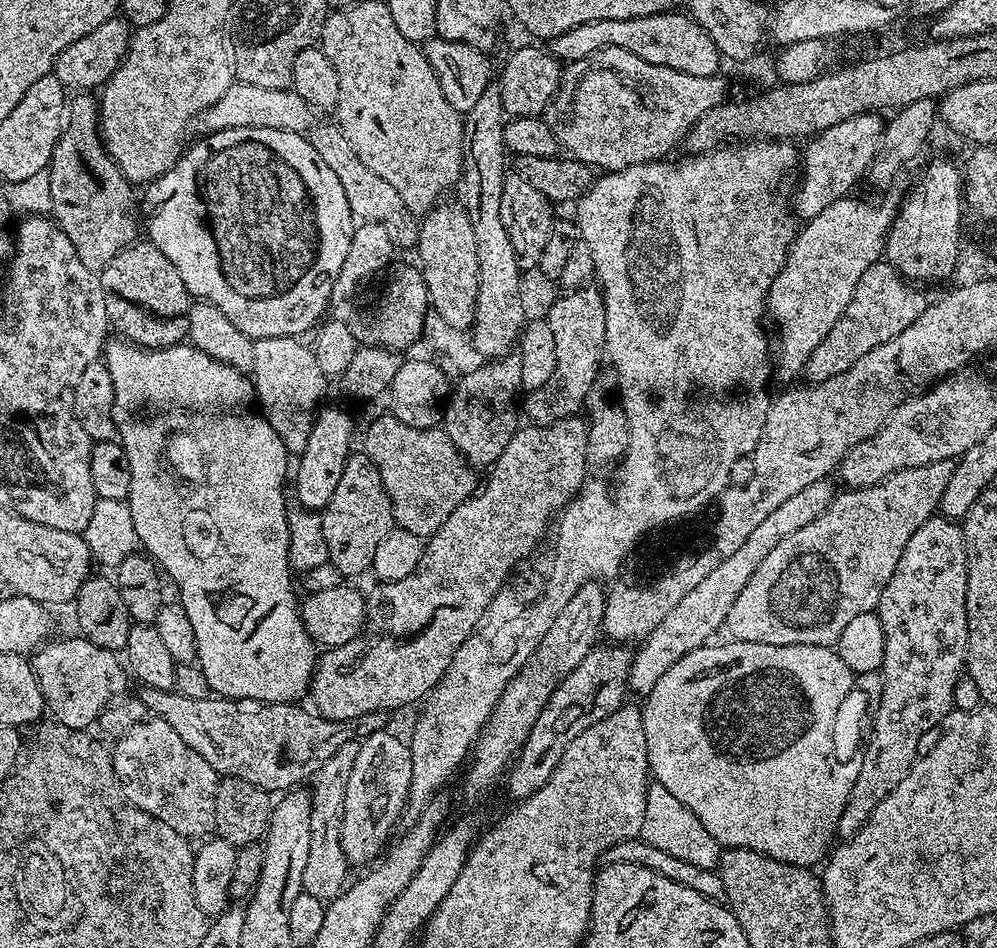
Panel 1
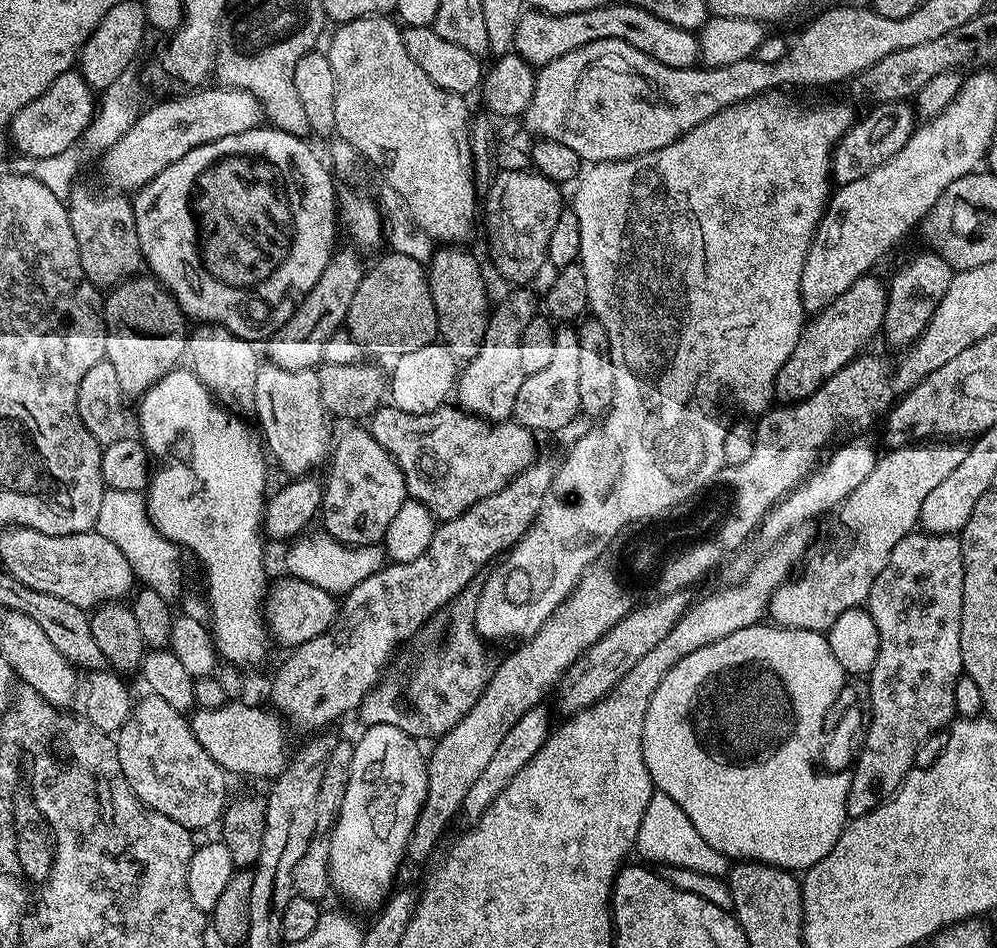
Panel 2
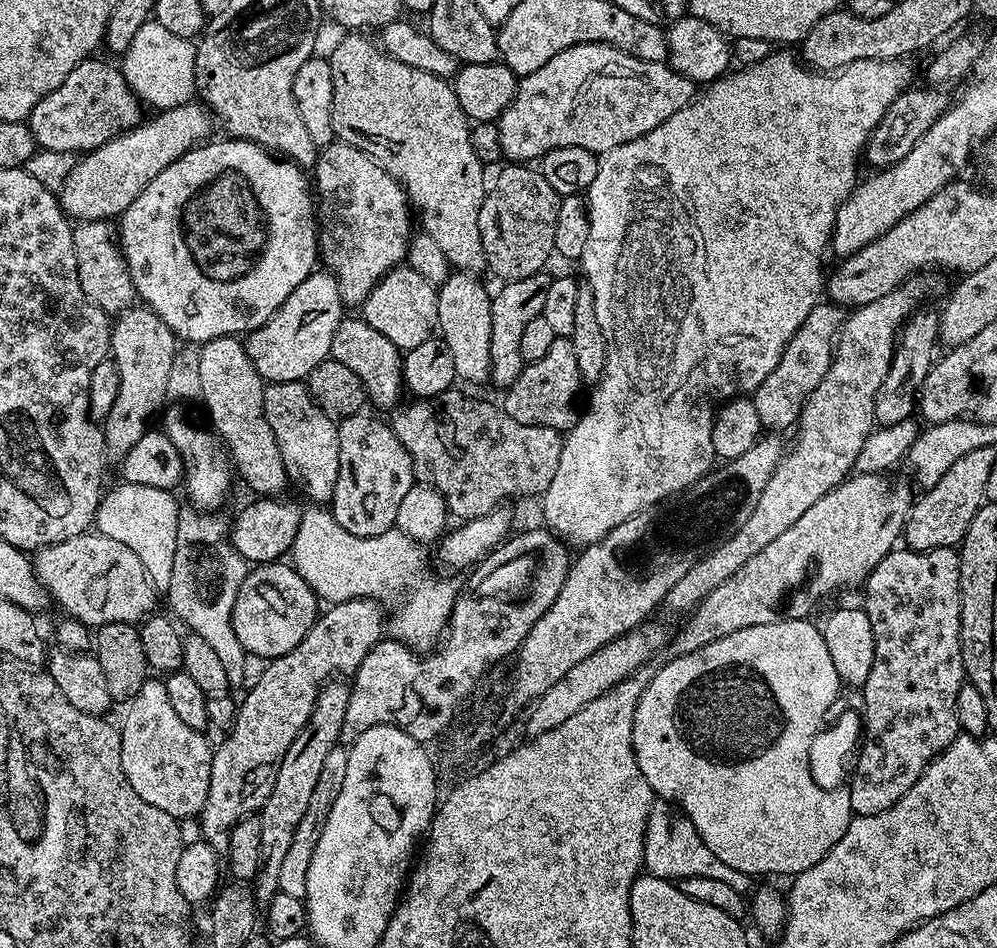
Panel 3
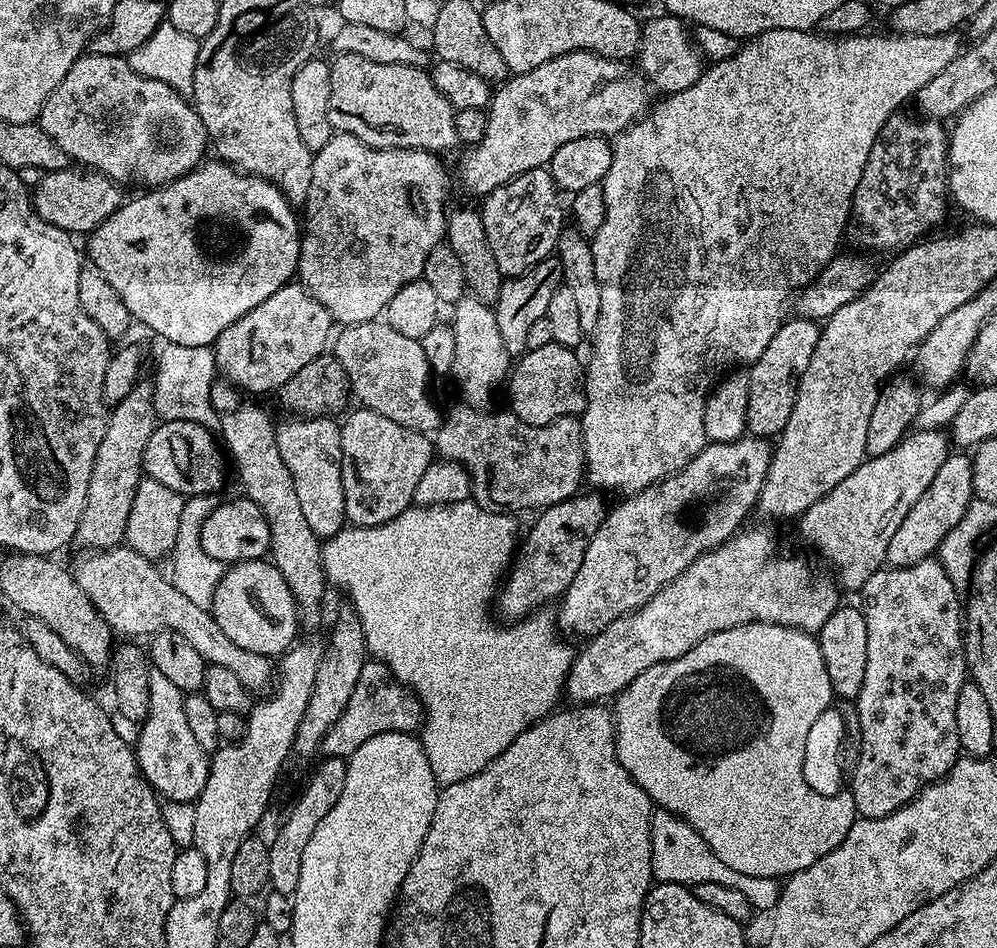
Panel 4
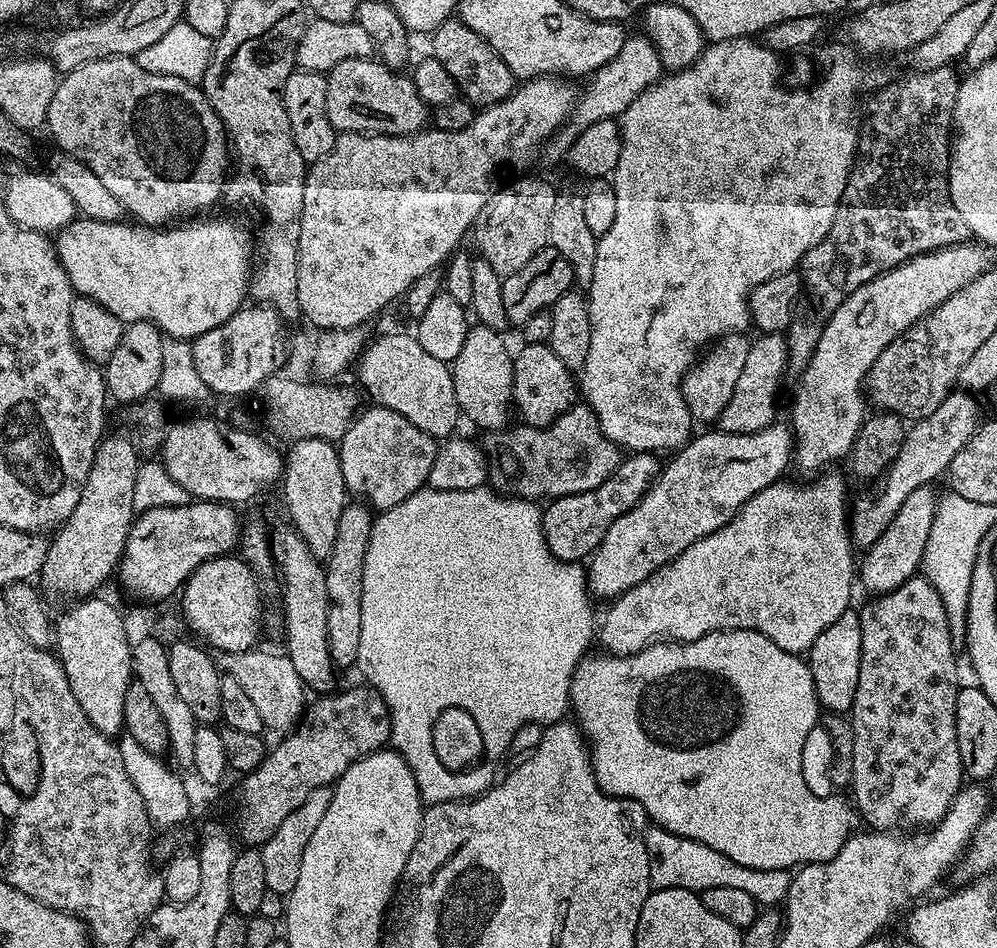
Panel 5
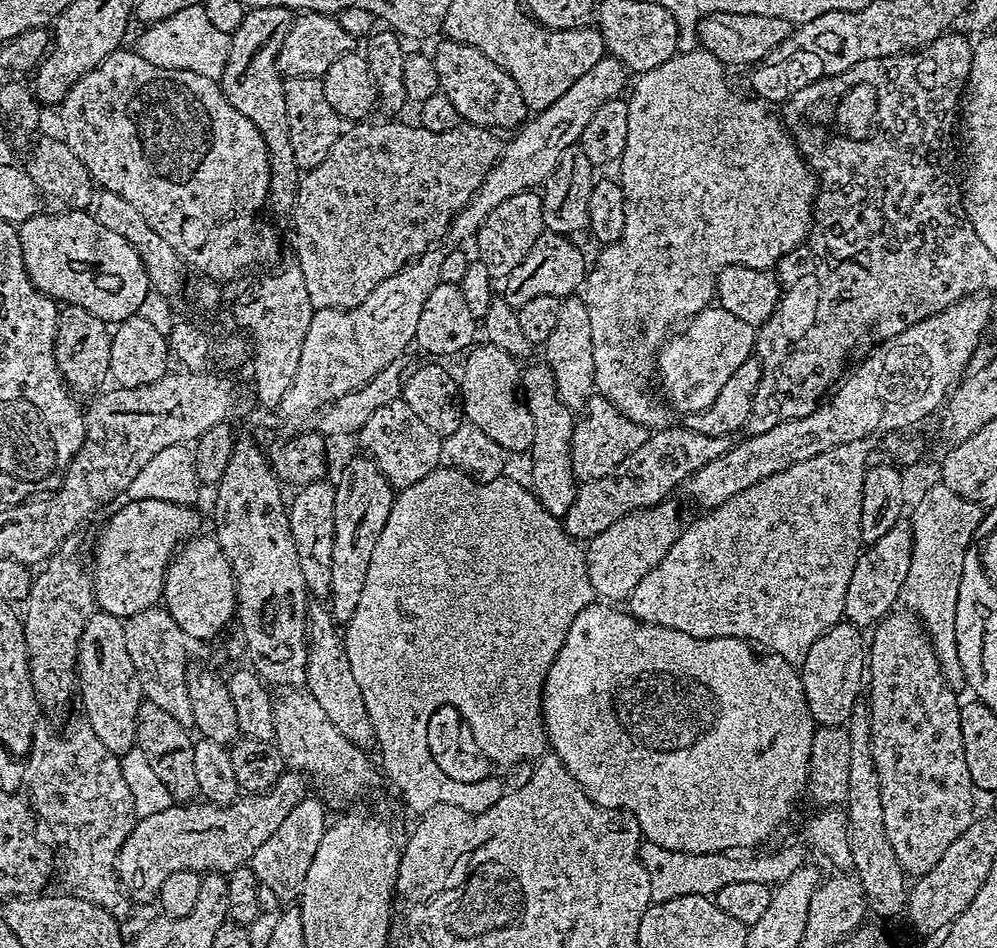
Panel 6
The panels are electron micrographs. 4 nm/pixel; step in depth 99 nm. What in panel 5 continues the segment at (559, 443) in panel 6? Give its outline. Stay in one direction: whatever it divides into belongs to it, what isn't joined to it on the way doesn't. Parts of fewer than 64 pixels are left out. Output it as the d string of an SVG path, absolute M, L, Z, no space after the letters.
M525 343L523 345L524 349L519 353L518 351L515 353L512 365L514 366L514 386L512 387L512 399L514 401L515 411L518 413L519 419L523 421L523 423L529 424L530 426L534 426L535 428L545 428L547 424L552 424L556 421L560 415L564 413L564 411L569 408L569 406L577 403L578 400L578 380L574 375L573 369L568 368L566 366L566 362L562 362L562 358L558 358L558 354L554 354L554 350L549 348L547 344L529 344Z

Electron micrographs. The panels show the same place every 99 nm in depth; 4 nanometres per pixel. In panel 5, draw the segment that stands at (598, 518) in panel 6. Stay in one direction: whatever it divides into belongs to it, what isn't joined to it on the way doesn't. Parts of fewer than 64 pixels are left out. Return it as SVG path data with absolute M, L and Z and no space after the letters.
M633 452L621 459L618 470L614 470L614 474L610 474L610 478L602 482L602 486L594 486L594 490L586 490L582 494L555 497L547 505L549 508L545 507L542 512L544 537L549 550L560 560L580 562L591 557L599 548L608 527L648 493L648 487L660 475L661 467L659 455Z

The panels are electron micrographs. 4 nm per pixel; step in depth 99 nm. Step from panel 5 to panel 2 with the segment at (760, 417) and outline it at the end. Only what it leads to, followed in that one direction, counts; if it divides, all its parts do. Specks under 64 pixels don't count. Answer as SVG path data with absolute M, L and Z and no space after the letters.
M876 274L858 278L846 294L842 294L830 306L815 313L816 320L807 325L800 333L798 346L794 346L794 354L782 366L776 379L774 393L777 401L785 405L804 400L817 392L831 376L838 374L851 360L865 351L864 348L875 336L881 335L884 327L884 315L888 306L888 289L885 281L880 281Z

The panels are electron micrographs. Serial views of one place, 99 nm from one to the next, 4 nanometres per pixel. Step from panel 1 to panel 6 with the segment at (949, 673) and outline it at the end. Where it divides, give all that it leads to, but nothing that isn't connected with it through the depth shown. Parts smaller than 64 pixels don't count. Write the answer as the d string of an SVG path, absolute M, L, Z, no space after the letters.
M911 610L900 611L889 612L871 629L866 644L866 703L886 838L890 838L890 846L894 846L894 854L905 873L919 878L938 866L938 858L946 854L950 842L972 824L974 789L970 770L966 770L966 750L962 746L961 701L944 682L935 646L919 616Z

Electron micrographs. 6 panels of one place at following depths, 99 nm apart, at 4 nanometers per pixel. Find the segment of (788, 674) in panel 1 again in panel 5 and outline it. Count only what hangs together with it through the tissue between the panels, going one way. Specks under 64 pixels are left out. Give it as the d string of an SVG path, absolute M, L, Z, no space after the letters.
M754 630L711 632L697 640L683 642L653 642L633 656L592 655L585 655L572 675L570 712L573 717L576 715L575 723L584 733L596 781L605 794L621 796L623 800L637 800L644 808L645 817L655 827L665 828L694 842L702 842L702 846L710 846L710 850L718 850L718 854L726 854L734 862L754 870L792 870L797 866L826 862L839 854L850 835L848 823L852 816L854 820L853 805L847 799L844 801L840 794L818 797L802 778L802 746L807 734L814 730L822 716L807 659L795 652L782 650L782 646L774 646L770 638Z

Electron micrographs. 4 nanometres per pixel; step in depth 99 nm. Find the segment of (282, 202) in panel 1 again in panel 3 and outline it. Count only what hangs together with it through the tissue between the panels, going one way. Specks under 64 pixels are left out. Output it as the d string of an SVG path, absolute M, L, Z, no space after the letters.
M213 139L194 147L182 158L166 166L166 170L162 170L162 174L158 174L158 178L154 178L154 182L150 182L150 186L146 186L146 190L142 190L142 194L138 194L134 202L130 202L130 206L118 220L120 253L130 270L130 278L136 287L137 297L156 312L158 318L166 322L166 326L170 326L175 336L181 341L189 340L193 346L202 345L219 336L247 334L260 328L283 306L286 298L290 298L290 294L294 294L294 290L298 290L298 286L306 282L306 278L318 264L318 221L314 188L309 177L308 180L304 177L307 176L305 169L299 168L293 161L269 154L267 149L260 148L248 140L223 139Z

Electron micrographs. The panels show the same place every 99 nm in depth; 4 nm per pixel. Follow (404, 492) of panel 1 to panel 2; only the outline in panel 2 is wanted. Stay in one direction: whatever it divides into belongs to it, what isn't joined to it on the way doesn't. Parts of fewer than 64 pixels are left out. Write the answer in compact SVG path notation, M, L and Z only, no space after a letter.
M381 406L370 416L370 431L378 446L382 446L396 460L400 473L404 475L404 491L411 499L428 508L437 521L453 520L470 506L498 494L522 470L526 470L536 459L537 437L521 424L505 422L490 424L469 416L456 406L445 406L430 414L406 414L391 406Z

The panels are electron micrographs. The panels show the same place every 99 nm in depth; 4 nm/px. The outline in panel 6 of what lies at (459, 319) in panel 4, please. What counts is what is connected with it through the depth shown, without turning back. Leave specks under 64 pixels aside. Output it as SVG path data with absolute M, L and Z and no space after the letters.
M487 342L477 343L463 360L464 373L459 373L458 383L465 421L494 438L505 453L527 453L534 442L534 417L524 404L520 387L521 365L507 350Z

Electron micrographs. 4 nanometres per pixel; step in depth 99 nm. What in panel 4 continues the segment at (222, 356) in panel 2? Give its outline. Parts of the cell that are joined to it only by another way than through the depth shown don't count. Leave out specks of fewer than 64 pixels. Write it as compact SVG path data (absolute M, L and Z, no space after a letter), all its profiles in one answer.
M216 382L210 390L210 402L221 423L218 436L223 447L225 444L232 455L236 476L244 491L241 493L247 500L254 502L258 510L262 510L270 526L270 563L276 567L278 574L282 574L282 578L286 578L286 586L290 586L290 594L303 623L316 624L320 620L320 603L324 600L326 589L320 558L322 540L314 534L314 530L310 530L302 514L302 505L298 503L298 493L294 490L294 478L290 478L290 469L286 462L282 462L282 454L278 450L277 425L272 424L267 410L259 408L252 400L255 399L246 398L241 389L229 382Z

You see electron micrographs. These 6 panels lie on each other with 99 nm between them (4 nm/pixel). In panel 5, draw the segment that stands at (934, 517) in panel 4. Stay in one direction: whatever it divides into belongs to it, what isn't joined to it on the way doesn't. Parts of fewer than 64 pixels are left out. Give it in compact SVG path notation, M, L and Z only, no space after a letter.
M929 486L914 490L909 494L906 502L902 502L898 514L894 514L894 522L882 530L882 538L874 542L863 553L858 564L858 584L868 591L868 594L879 594L889 592L902 582L906 582L911 576L921 571L924 562L924 551L926 550L926 538L930 538L930 526L934 526L934 514L936 513L936 502L938 492L935 487Z

